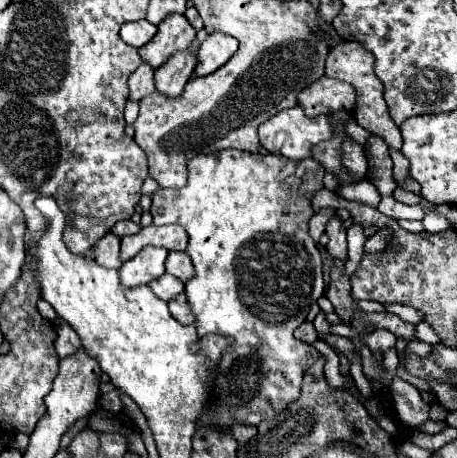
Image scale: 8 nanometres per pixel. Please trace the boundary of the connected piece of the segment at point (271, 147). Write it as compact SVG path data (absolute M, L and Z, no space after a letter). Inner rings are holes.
M300 106L282 110L280 114L272 116L270 120L266 120L264 124L260 124L258 128L260 134L260 142L262 146L272 152L272 154L280 154L284 158L290 160L302 160L302 158L312 158L312 148L320 142L332 140L334 136L334 126L328 122L328 116L318 116L318 118L308 118L304 114L304 110Z

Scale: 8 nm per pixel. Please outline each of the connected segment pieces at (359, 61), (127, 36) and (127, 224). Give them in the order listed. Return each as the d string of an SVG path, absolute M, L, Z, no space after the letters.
M340 42L336 44L326 60L326 76L328 78L338 78L344 80L348 84L354 86L356 94L358 94L358 102L354 108L354 118L360 126L364 126L368 132L382 136L390 148L400 150L402 148L402 136L400 136L400 128L392 122L386 100L384 100L384 86L380 82L380 78L374 72L376 66L376 58L372 52L366 50L364 44L360 42Z
M148 20L126 22L126 24L120 28L122 40L124 40L126 44L134 46L134 48L142 48L144 44L148 44L154 34L156 34L156 26L150 24Z
M122 220L122 222L118 222L114 228L112 228L112 232L116 234L116 236L120 236L120 238L124 238L124 236L128 236L128 234L136 234L136 232L140 232L140 224L136 224L136 222L132 222L132 220Z

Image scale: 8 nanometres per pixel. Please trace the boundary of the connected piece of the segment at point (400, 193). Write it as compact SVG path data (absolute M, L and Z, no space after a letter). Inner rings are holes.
M396 190L394 192L394 198L398 200L398 202L402 202L402 204L420 204L420 196L418 194L414 194L414 192L408 192L408 190Z

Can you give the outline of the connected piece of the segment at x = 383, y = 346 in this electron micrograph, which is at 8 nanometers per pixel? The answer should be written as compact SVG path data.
M378 329L374 332L360 336L370 350L384 353L387 349L395 347L396 337L386 329Z

